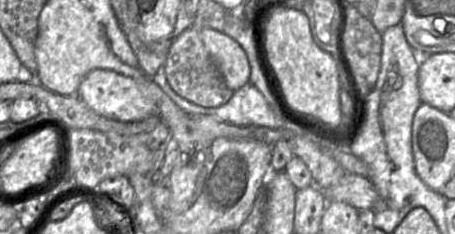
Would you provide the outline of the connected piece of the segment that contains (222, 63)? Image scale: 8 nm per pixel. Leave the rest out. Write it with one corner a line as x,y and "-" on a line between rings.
202,28
200,37
229,89
237,91
249,82
248,57
237,41
212,28

